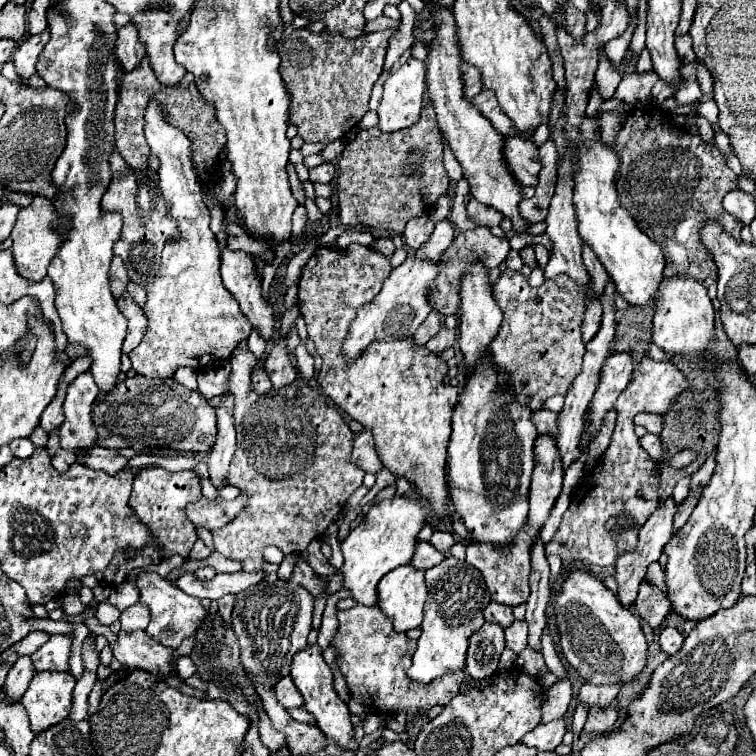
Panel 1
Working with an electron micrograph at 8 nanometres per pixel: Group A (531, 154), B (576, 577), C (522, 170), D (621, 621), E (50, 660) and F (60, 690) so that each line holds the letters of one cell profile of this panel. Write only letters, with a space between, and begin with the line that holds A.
A C
B D
E
F

